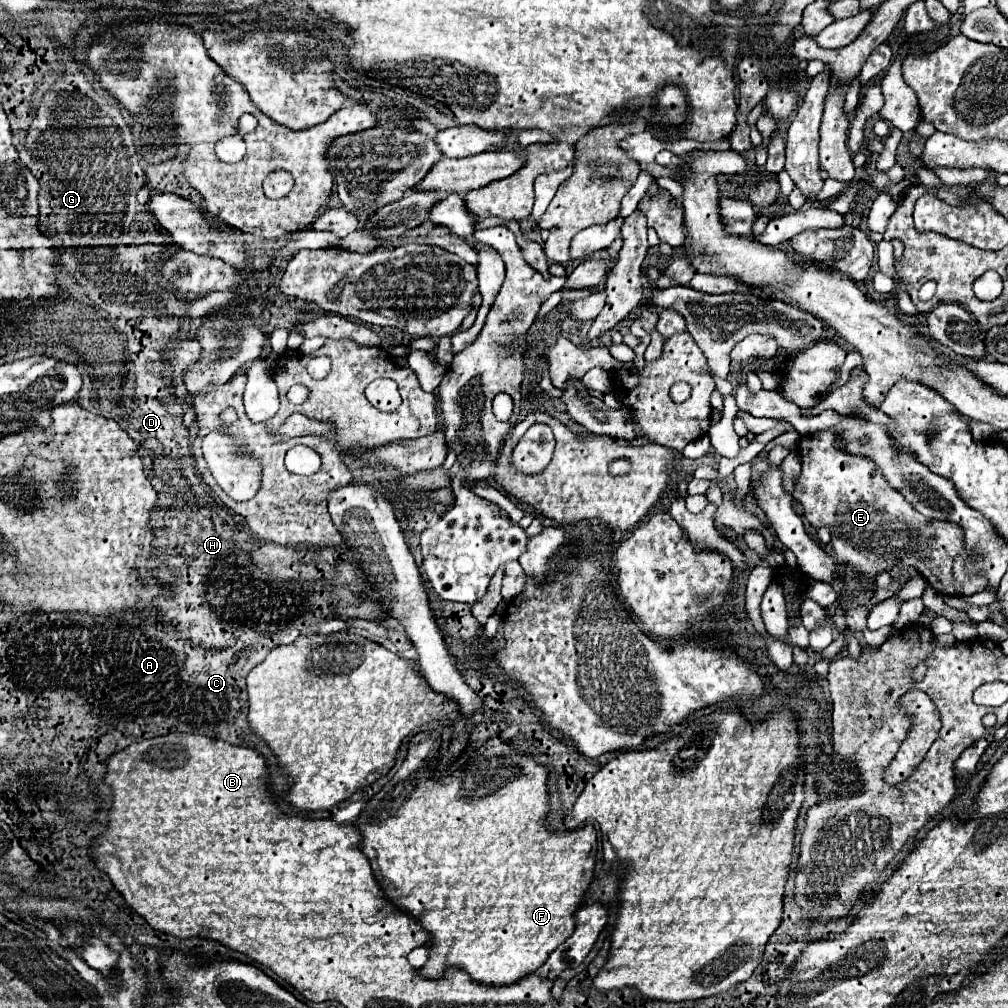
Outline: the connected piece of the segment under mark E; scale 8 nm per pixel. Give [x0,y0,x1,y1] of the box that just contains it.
[792,428,986,596]

